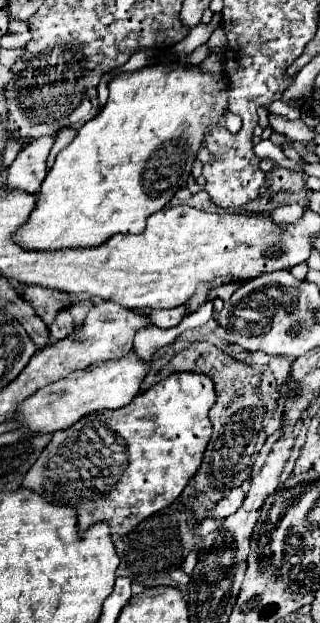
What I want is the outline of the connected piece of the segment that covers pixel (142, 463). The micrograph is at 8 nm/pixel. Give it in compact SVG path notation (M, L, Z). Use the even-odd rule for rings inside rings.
M188 371L172 373L148 391L138 393L132 403L120 409L88 413L70 429L54 435L26 473L22 487L44 493L52 503L70 503L84 517L84 523L108 521L112 533L126 535L150 513L168 507L182 493L190 477L194 477L212 435L208 411L214 403L214 383L208 375Z

